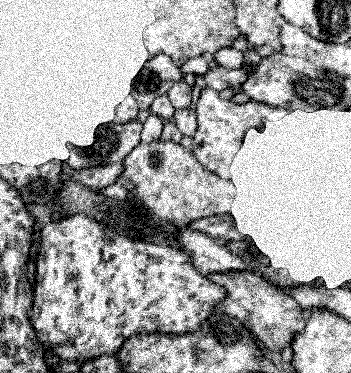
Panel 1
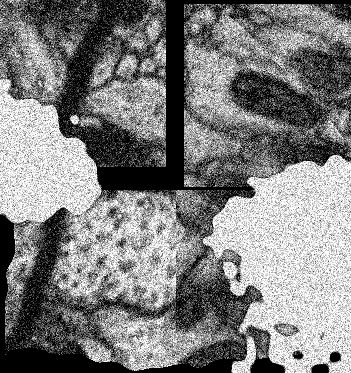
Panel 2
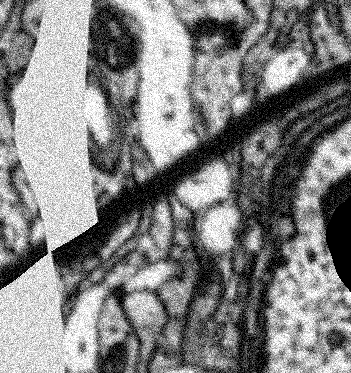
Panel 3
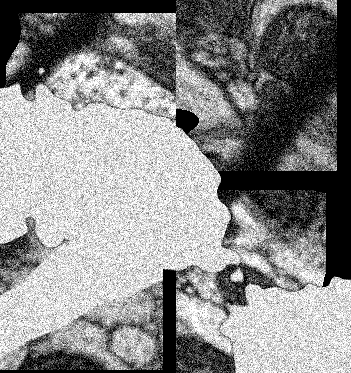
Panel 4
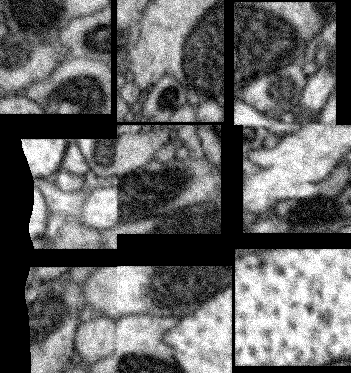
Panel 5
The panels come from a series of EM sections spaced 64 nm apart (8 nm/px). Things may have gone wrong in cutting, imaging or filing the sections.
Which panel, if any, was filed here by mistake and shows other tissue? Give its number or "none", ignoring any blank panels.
3

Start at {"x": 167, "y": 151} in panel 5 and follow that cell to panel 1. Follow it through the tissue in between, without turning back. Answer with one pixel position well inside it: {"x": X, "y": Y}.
{"x": 185, "y": 119}

